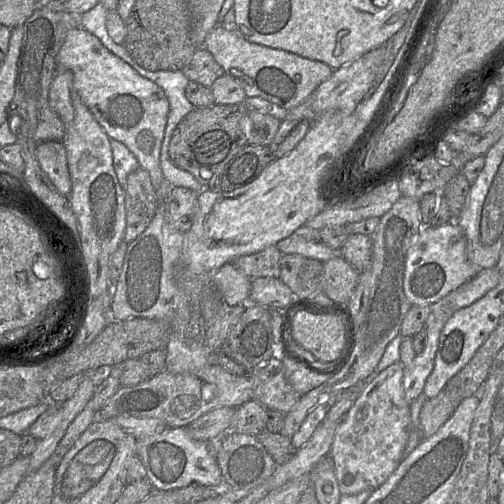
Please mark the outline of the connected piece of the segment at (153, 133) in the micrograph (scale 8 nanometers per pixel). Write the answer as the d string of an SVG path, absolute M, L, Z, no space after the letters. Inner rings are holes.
M75 28L71 29L67 32L64 42L57 53L55 57L55 62L58 69L68 69L73 73L73 85L76 89L79 97L81 98L82 102L87 106L89 111L92 113L96 121L100 124L100 126L104 129L104 131L107 133L109 138L115 139L121 143L123 143L136 157L139 167L143 168L149 173L149 176L151 178L153 187L155 191L157 191L157 202L159 202L160 196L161 199L163 199L164 203L164 196L167 193L168 183L164 179L161 167L160 167L160 151L161 151L161 145L165 133L165 127L167 123L167 117L169 113L169 101L163 91L162 88L160 88L156 83L152 82L151 80L141 76L136 70L134 70L129 64L127 64L125 61L123 61L118 56L114 55L112 52L110 52L103 44L102 42L93 34L89 33L83 28Z

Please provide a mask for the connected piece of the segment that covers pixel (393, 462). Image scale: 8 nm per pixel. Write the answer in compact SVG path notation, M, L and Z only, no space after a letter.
M393 363L366 384L340 421L330 449L330 457L341 495L374 491L396 470L405 456L411 412L403 390L404 367Z

